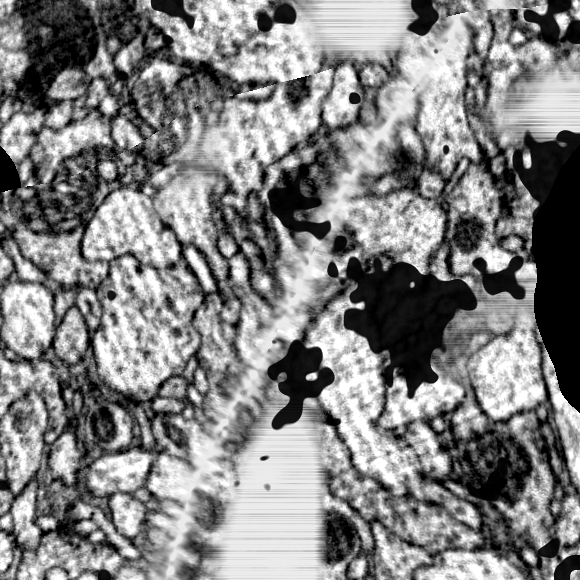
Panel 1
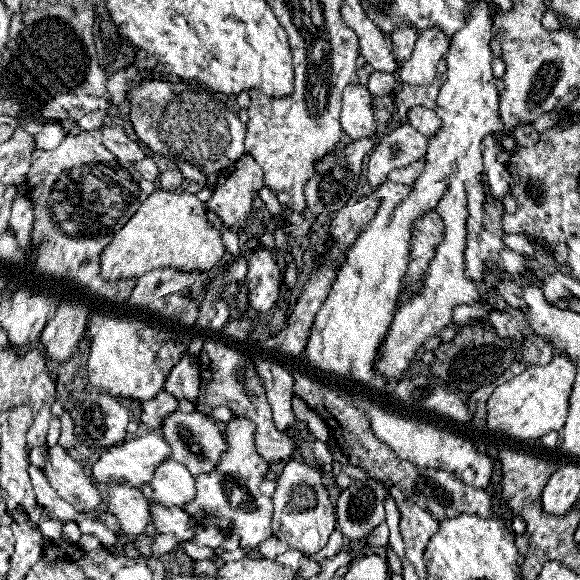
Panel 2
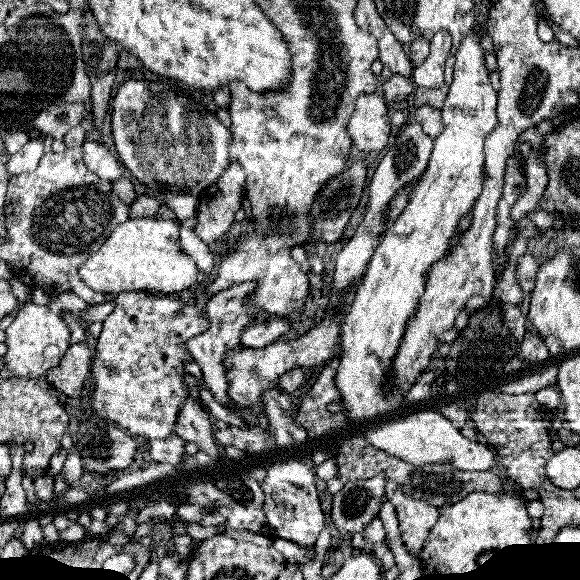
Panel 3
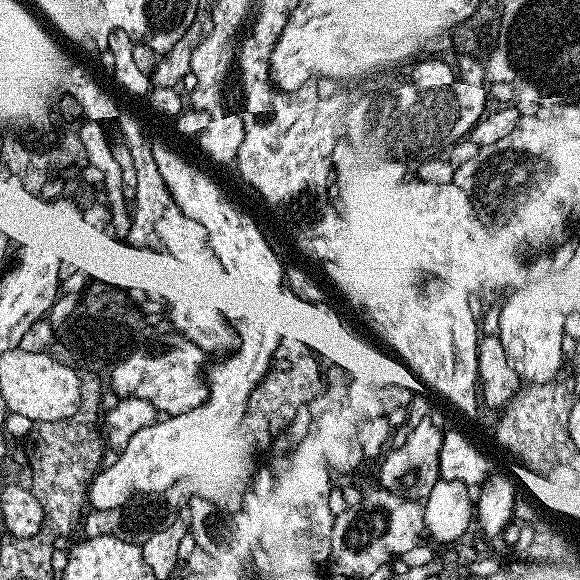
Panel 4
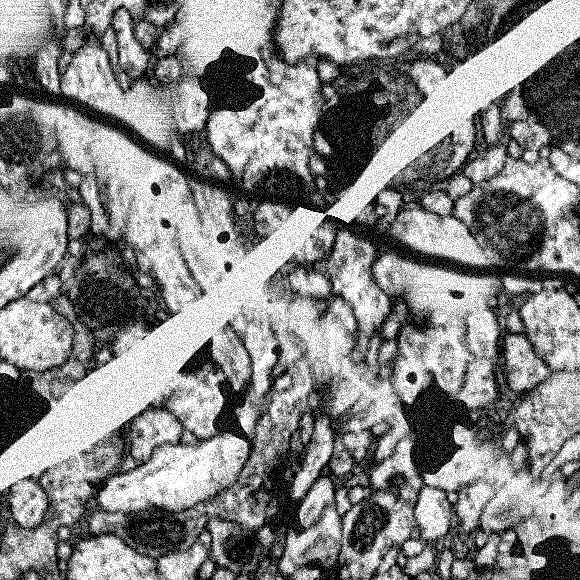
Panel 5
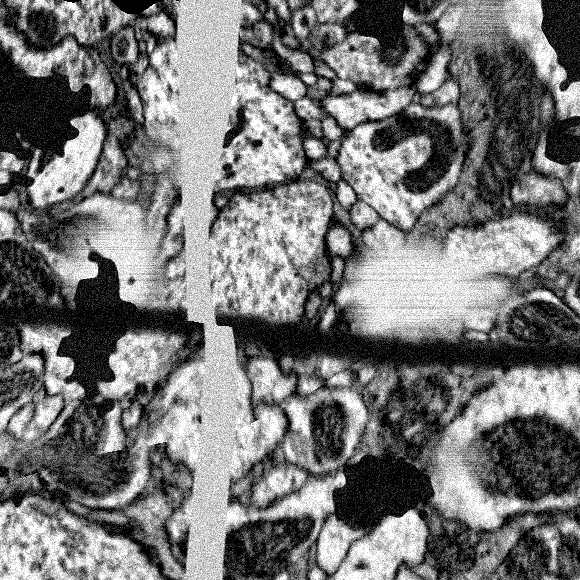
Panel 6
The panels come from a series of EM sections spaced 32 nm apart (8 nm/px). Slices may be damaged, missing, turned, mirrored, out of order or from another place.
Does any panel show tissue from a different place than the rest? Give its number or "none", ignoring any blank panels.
6

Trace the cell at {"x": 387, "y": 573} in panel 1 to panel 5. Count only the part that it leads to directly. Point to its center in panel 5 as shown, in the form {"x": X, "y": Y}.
{"x": 179, "y": 571}

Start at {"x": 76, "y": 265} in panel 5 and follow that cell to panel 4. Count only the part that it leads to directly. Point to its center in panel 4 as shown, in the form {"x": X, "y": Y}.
{"x": 66, "y": 305}

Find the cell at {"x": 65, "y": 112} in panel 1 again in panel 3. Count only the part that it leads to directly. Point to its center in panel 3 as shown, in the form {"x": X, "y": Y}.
{"x": 28, "y": 158}

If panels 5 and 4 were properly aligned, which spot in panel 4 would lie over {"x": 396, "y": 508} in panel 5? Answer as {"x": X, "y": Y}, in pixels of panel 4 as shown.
{"x": 399, "y": 516}

